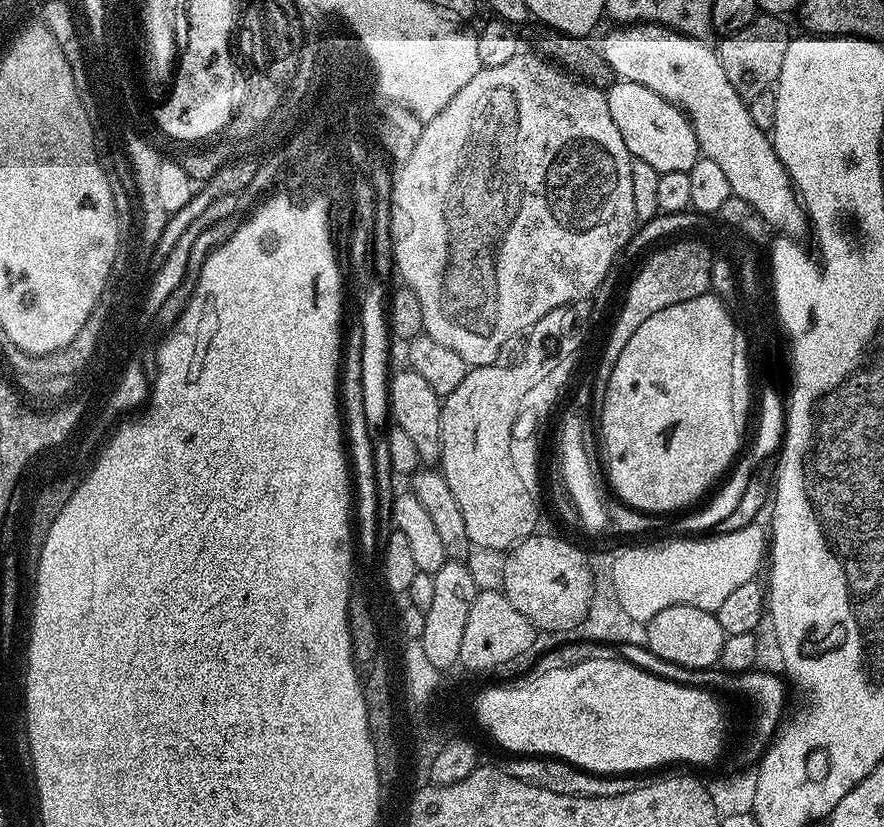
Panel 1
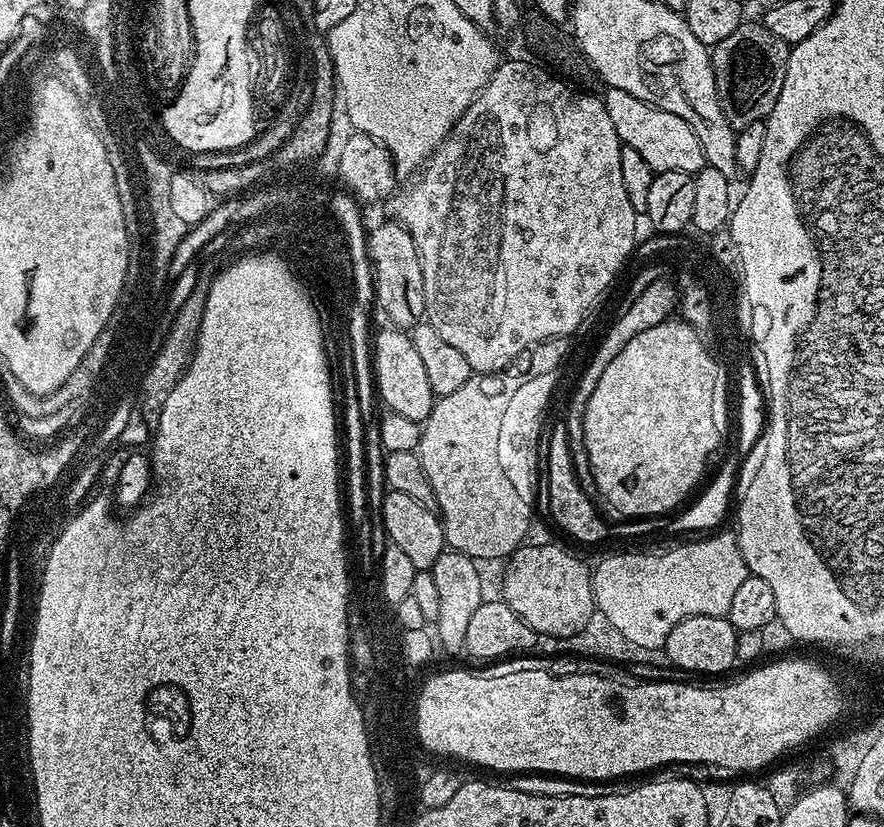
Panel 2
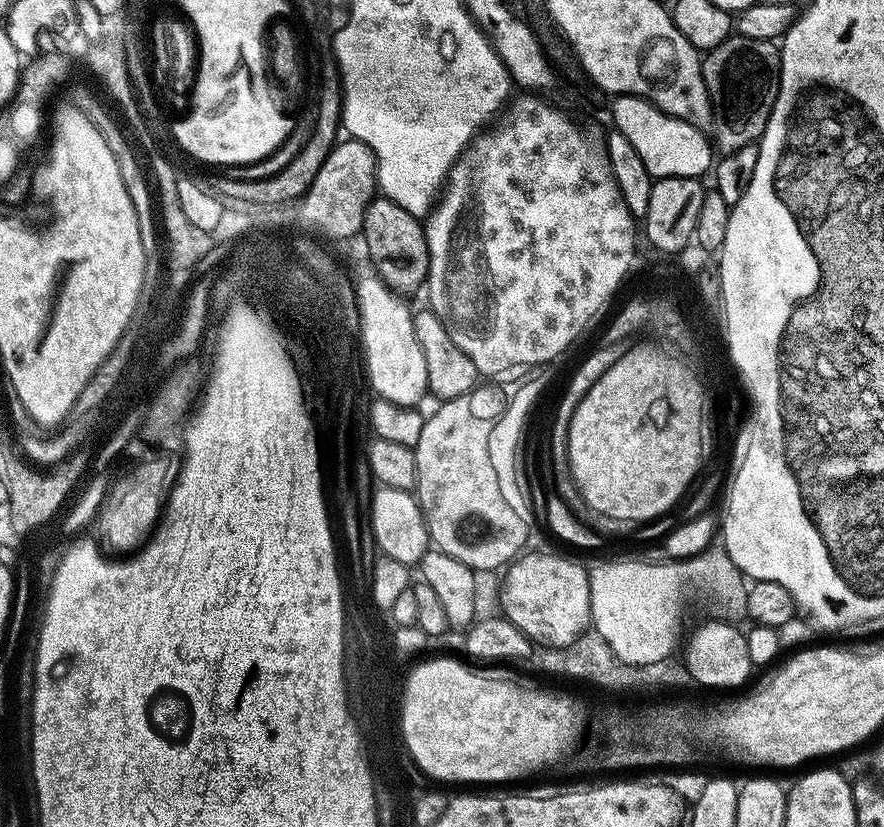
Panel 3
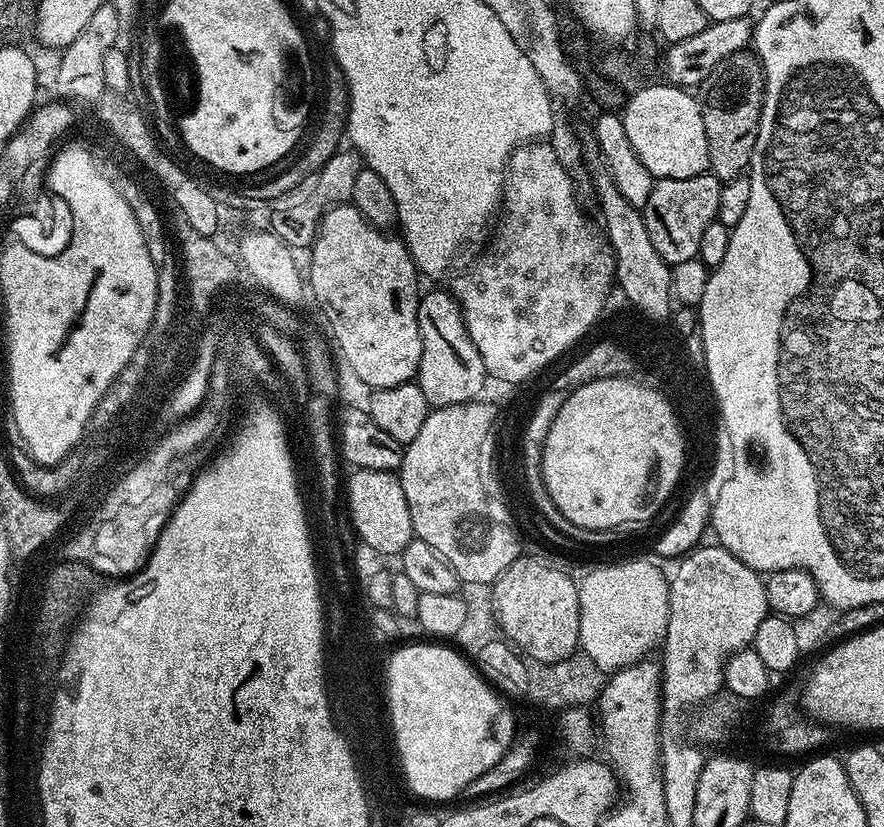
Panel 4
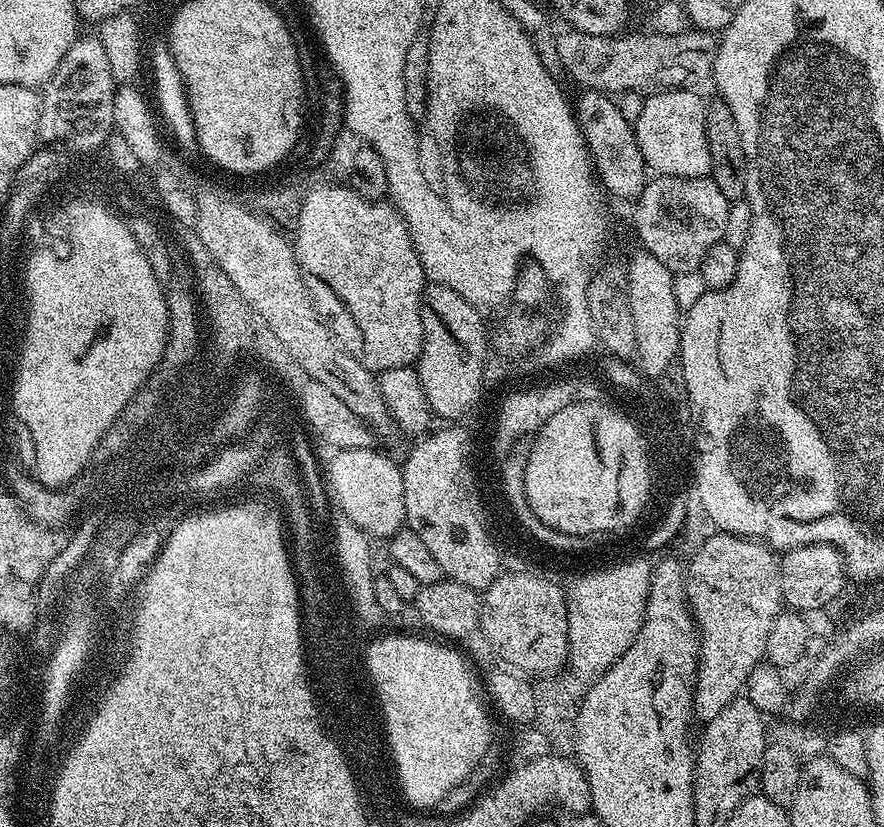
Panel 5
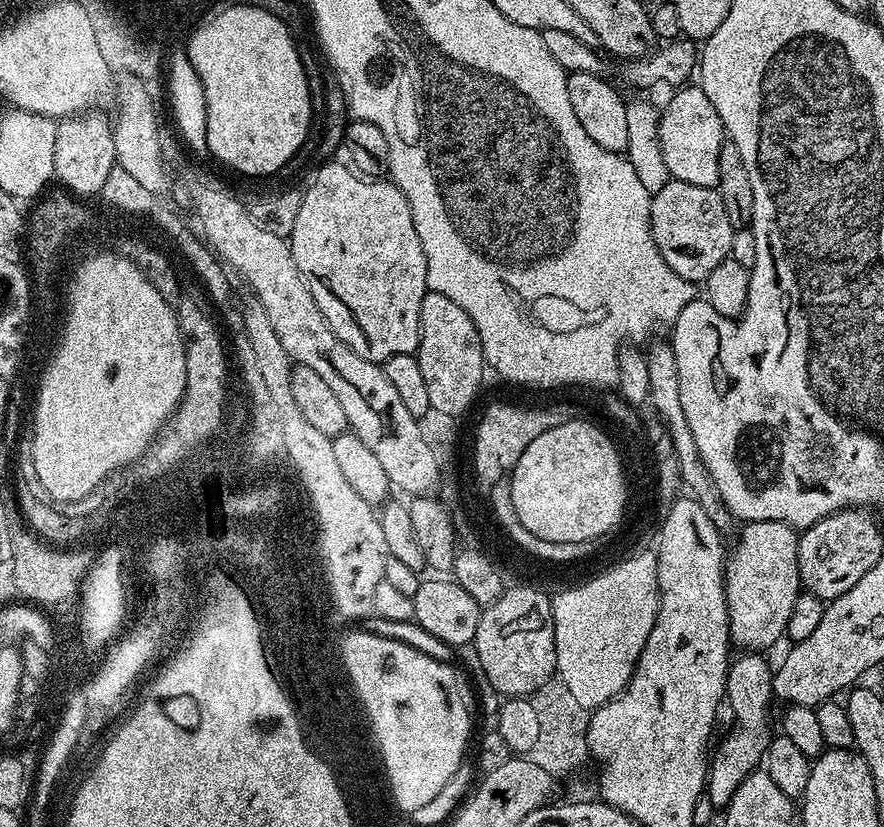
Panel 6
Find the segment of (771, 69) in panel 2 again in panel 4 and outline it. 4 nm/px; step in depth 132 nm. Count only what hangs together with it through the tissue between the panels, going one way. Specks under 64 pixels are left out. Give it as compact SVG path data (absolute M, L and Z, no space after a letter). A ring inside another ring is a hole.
M748 50L722 58L722 62L715 64L699 84L698 99L702 126L706 126L711 175L718 177L721 182L745 175L752 163L764 101L764 71L760 59Z

